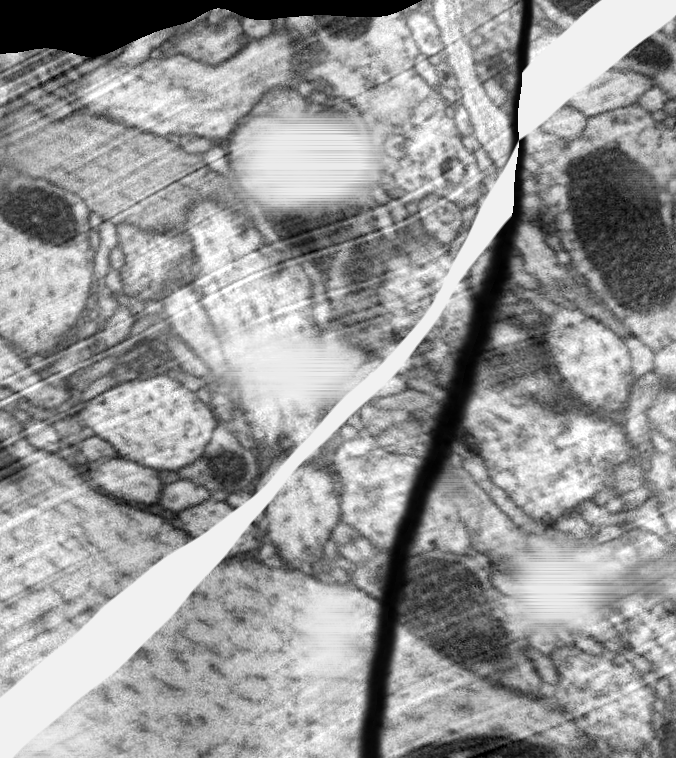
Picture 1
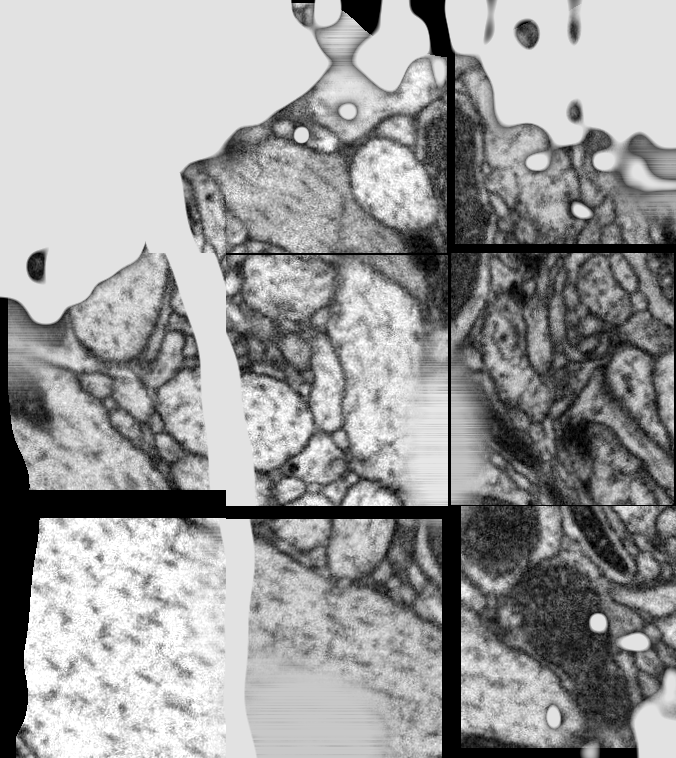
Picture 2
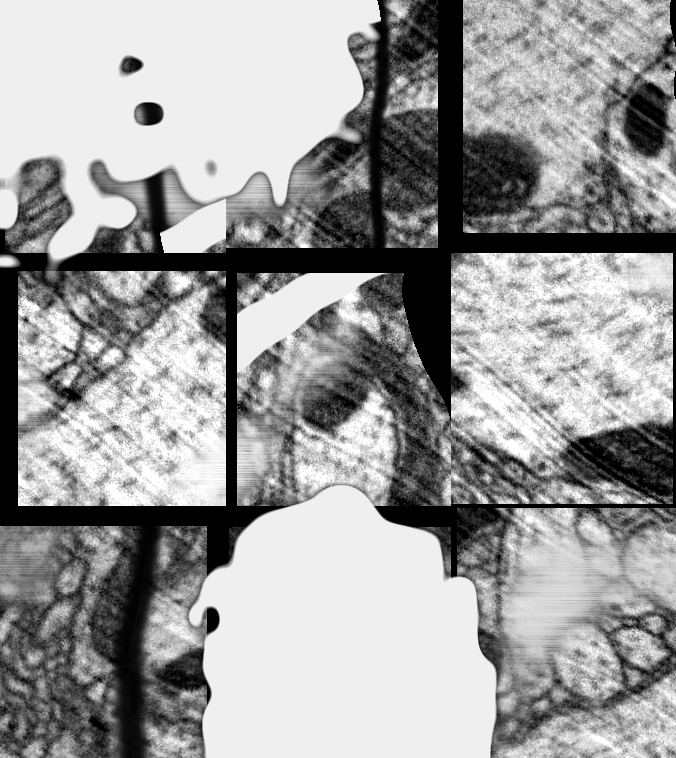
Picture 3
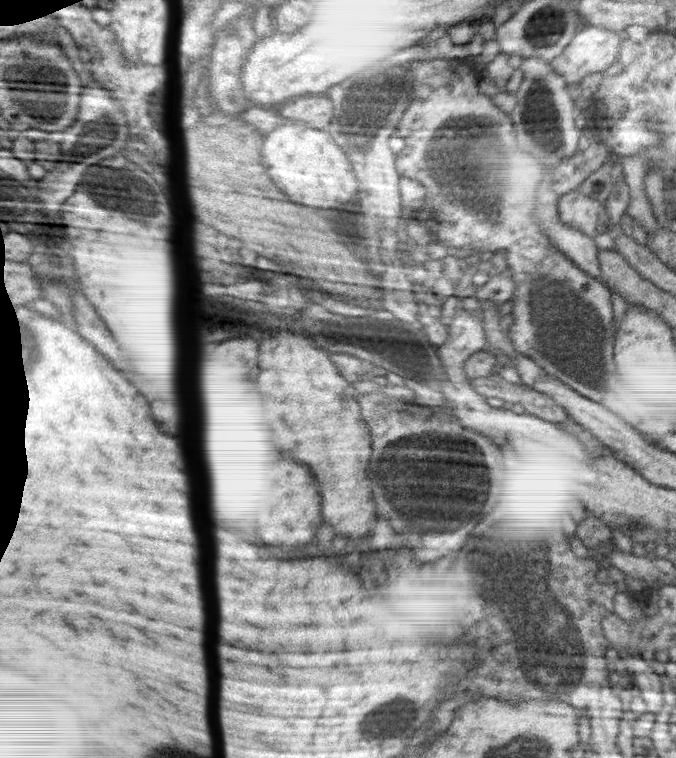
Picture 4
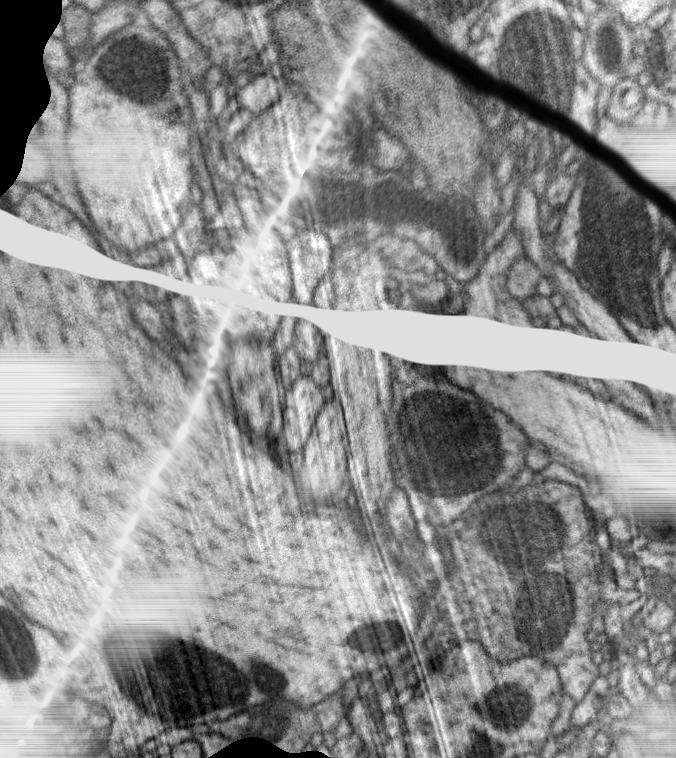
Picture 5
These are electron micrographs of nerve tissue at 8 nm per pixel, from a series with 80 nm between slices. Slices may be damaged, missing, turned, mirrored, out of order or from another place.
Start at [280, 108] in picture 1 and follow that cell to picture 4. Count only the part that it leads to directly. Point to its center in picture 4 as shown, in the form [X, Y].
[315, 112]

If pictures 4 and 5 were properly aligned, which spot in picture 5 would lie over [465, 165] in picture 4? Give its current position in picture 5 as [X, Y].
[536, 71]

